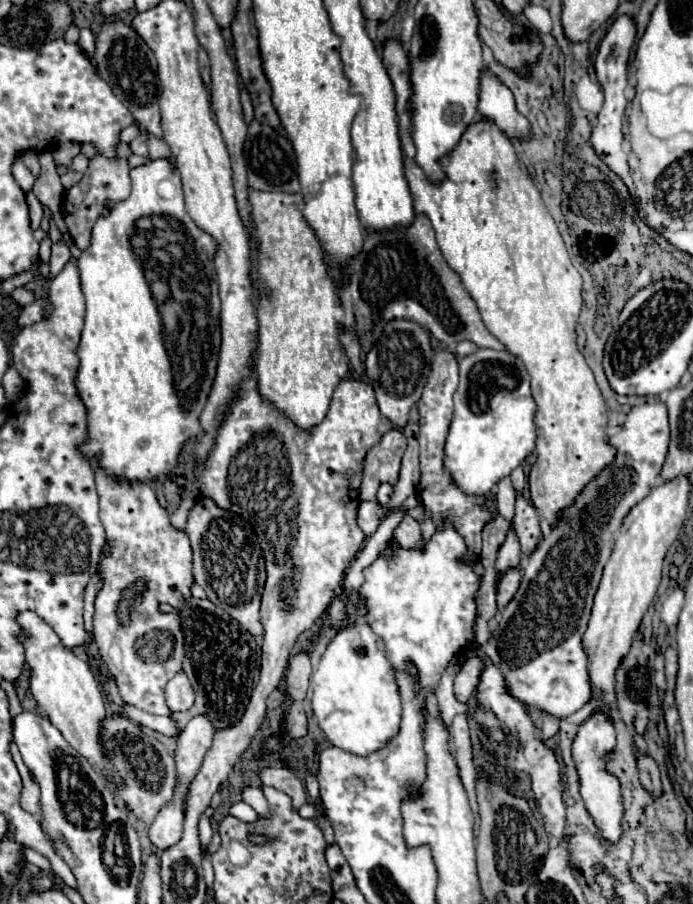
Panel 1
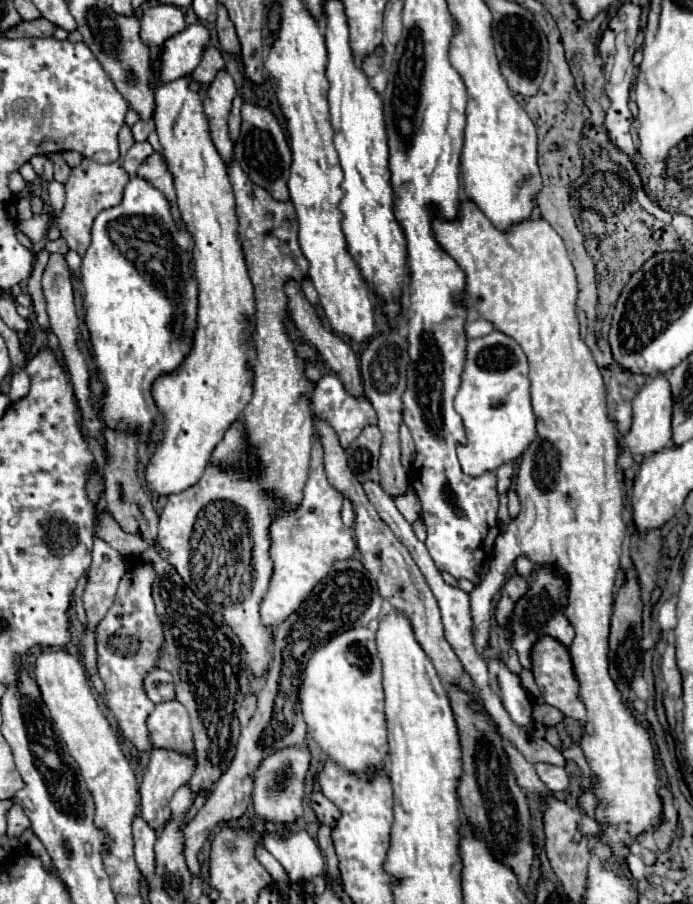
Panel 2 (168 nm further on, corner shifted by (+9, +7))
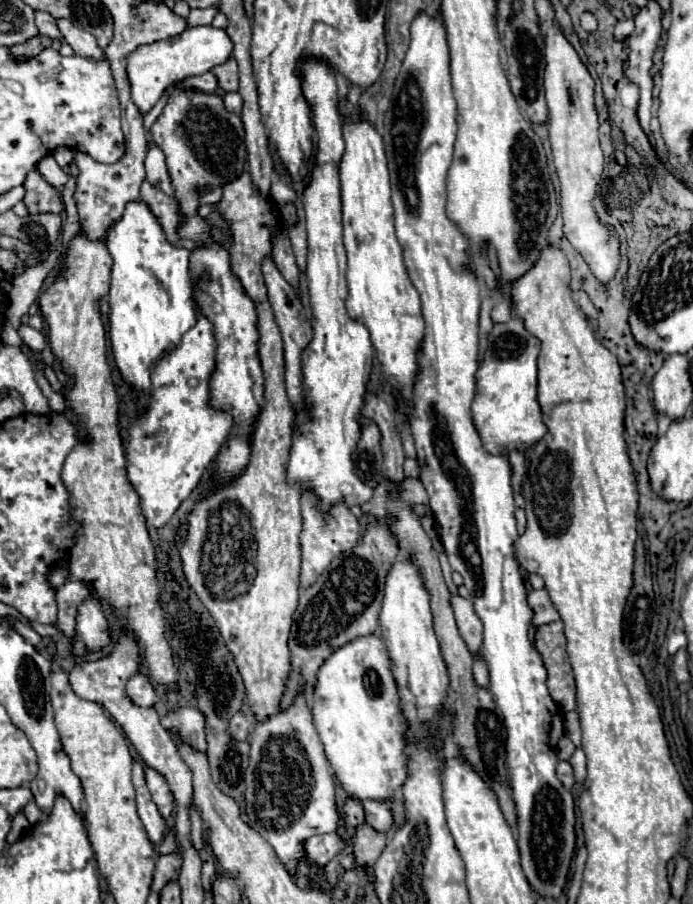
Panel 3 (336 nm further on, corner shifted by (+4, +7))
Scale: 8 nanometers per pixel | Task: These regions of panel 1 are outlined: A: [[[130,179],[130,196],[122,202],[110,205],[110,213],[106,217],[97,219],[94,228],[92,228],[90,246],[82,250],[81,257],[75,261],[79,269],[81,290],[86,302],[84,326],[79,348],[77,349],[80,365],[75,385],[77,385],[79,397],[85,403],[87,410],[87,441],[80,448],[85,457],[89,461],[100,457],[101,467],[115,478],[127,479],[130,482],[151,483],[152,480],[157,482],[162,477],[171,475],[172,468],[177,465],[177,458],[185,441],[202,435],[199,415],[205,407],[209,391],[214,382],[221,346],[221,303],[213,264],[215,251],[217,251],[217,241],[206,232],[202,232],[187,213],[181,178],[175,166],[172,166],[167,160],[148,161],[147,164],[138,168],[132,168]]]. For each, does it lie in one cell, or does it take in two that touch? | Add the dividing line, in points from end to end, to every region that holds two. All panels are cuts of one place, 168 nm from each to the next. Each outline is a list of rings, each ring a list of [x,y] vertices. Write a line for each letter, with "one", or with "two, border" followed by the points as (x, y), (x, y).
A: one

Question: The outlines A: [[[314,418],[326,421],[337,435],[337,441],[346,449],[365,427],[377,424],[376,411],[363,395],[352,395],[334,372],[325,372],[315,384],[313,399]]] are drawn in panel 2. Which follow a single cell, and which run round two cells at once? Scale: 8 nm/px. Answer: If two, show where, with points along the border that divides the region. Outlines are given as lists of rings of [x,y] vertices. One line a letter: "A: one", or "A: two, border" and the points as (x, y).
A: one

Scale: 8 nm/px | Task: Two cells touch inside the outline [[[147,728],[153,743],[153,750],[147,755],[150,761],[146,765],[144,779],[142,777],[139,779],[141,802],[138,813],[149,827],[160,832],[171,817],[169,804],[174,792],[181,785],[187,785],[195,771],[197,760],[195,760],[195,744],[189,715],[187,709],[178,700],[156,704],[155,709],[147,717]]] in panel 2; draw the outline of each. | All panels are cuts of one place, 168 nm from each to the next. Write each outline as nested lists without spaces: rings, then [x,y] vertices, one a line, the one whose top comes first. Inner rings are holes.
[[[178,700],[156,704],[147,717],[147,728],[153,748],[195,754],[189,715]]]
[[[153,748],[147,757],[150,757],[150,761],[146,765],[144,779],[142,777],[139,779],[139,796],[141,796],[141,802],[138,813],[148,823],[149,827],[154,829],[154,831],[160,832],[163,825],[171,817],[169,804],[174,792],[181,785],[187,785],[192,777],[192,773],[195,771],[197,760],[195,760],[195,754],[183,753],[166,748]]]

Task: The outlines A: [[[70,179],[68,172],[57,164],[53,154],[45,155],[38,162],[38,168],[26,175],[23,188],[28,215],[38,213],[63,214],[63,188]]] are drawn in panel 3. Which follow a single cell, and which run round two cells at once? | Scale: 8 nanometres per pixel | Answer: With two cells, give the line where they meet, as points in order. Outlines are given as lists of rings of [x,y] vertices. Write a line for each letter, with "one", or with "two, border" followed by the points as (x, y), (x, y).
A: two, border (37, 169), (37, 172), (60, 192)

